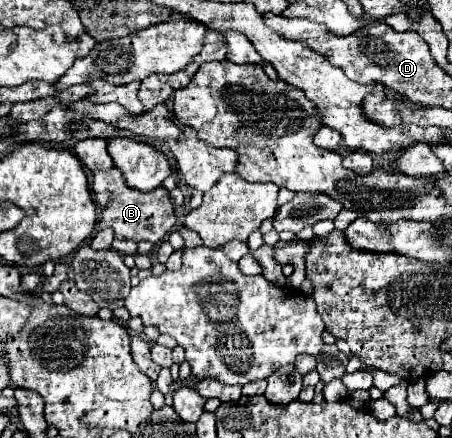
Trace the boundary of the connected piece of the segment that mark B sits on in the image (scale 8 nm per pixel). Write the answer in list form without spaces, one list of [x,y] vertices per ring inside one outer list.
[[[111,168],[105,172],[95,172],[93,200],[97,202],[97,208],[101,212],[99,226],[101,228],[113,228],[115,238],[119,238],[119,240],[131,238],[135,242],[149,240],[149,242],[157,244],[171,234],[171,230],[177,222],[175,212],[173,212],[173,204],[169,200],[169,192],[163,186],[159,186],[147,194],[133,190],[125,184],[125,180],[117,168]]]

